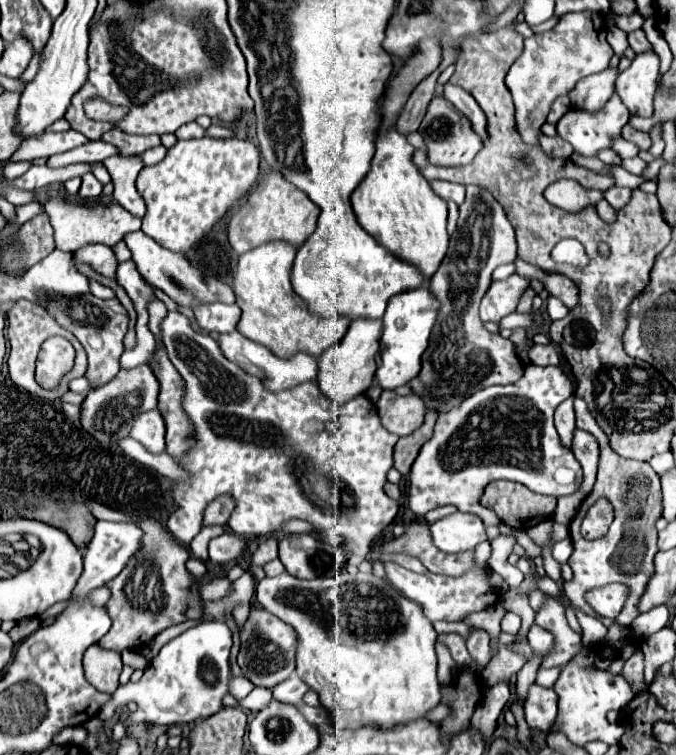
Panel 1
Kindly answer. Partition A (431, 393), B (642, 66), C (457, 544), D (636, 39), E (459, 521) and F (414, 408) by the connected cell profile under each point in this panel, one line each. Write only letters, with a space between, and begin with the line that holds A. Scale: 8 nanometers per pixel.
A
B
C E
D
F

